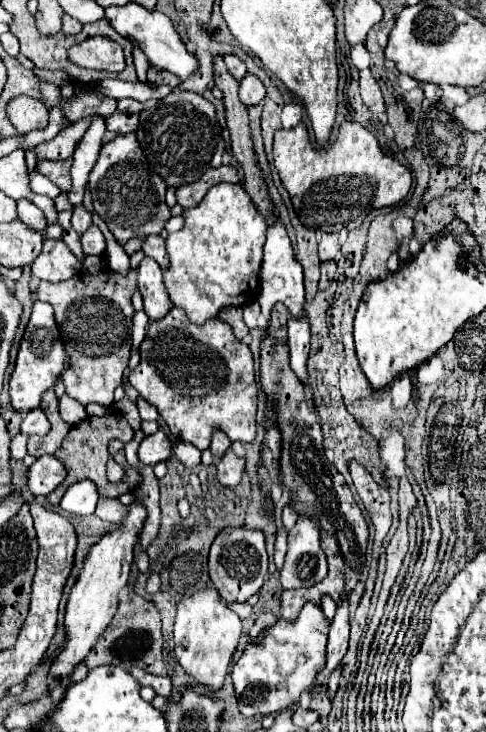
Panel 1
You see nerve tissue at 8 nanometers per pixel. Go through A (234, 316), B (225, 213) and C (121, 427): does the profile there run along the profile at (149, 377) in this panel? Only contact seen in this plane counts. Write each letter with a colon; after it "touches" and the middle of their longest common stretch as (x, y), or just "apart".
A: touches (230, 327)
B: touches (190, 319)
C: apart

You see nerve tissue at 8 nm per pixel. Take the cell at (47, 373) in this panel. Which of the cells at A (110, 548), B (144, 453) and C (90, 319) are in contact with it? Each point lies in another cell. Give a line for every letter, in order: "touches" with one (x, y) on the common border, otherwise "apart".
A: apart
B: apart
C: touches (59, 334)

